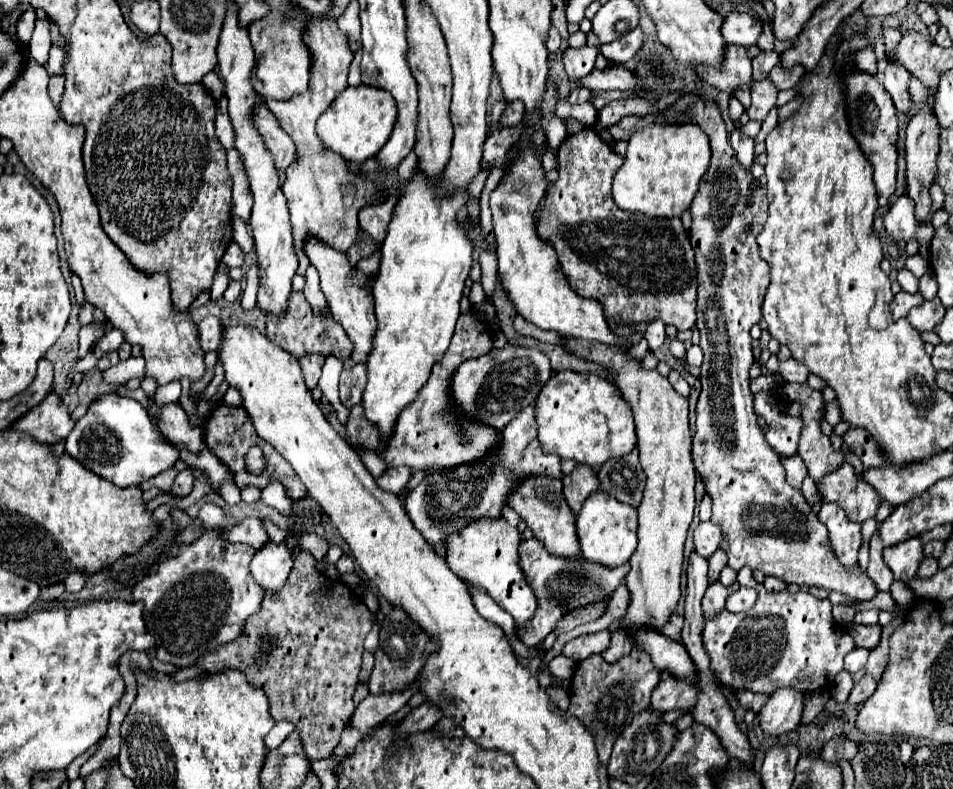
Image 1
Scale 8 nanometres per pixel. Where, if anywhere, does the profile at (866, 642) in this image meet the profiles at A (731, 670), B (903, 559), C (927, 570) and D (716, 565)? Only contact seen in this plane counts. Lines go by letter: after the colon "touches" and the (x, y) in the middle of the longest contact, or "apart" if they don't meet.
A: touches (847, 632)
B: apart
C: apart
D: apart

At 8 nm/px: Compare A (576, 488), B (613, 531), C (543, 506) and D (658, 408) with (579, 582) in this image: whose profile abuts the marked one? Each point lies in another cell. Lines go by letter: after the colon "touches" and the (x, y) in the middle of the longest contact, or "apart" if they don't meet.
A: apart
B: touches (602, 563)
C: touches (554, 552)
D: touches (628, 571)

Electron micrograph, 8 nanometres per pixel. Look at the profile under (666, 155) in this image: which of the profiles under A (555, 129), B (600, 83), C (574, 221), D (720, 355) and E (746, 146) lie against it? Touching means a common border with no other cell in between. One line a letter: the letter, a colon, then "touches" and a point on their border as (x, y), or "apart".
A: apart
B: apart
C: touches (632, 211)
D: touches (709, 160)
E: apart

